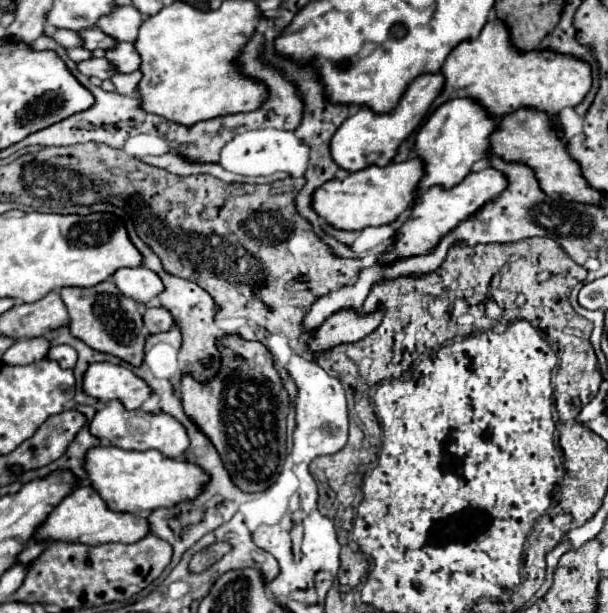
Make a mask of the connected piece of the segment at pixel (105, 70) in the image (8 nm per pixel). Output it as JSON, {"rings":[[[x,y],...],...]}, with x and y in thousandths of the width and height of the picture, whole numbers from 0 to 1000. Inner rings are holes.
{"rings":[[[148,95],[148,98],[135,98],[135,101],[125,101],[125,111],[132,121],[151,127],[151,124],[161,124],[164,131],[174,131],[188,121],[188,111],[184,104],[174,98],[174,95]]]}

